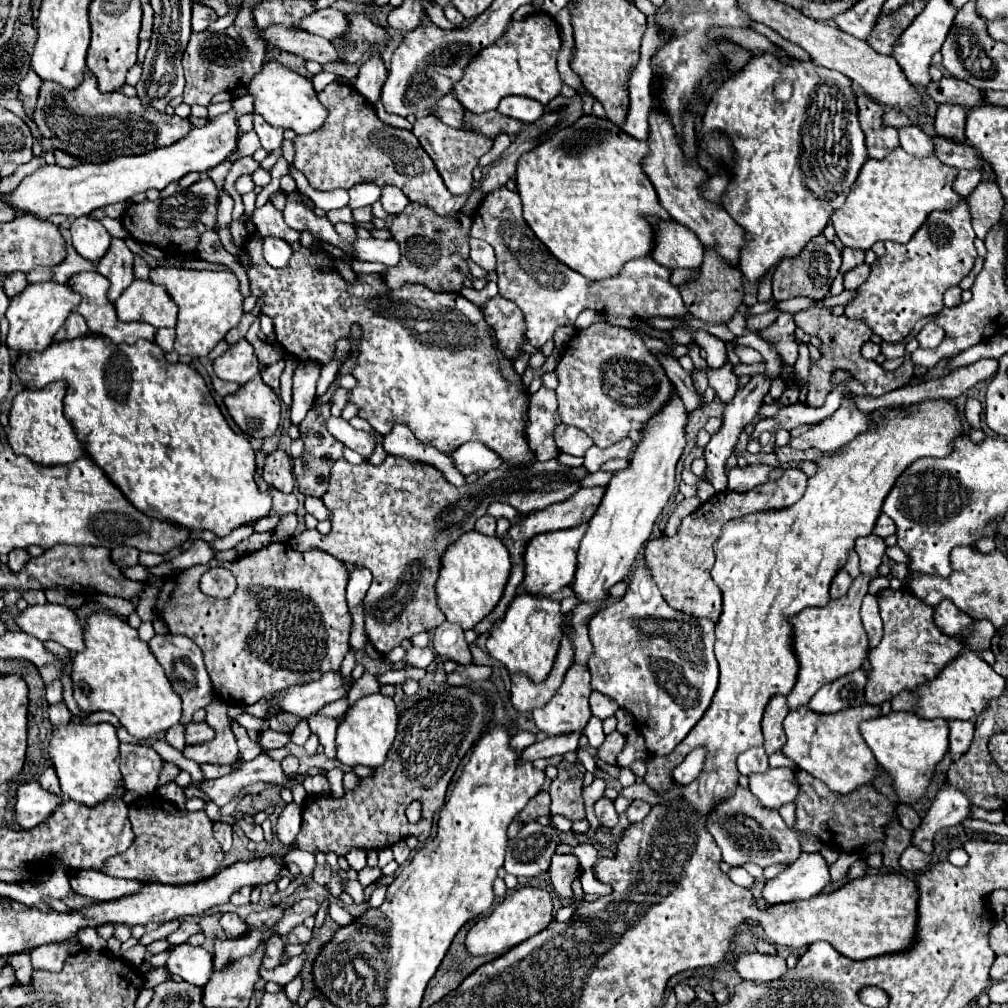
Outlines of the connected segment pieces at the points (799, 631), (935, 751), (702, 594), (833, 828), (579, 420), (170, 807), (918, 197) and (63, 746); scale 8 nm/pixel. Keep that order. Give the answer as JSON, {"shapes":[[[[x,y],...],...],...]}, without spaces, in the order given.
{"shapes":[[[[858,576],[844,598],[830,600],[824,608],[804,608],[798,616],[792,616],[794,650],[798,656],[800,672],[794,690],[786,696],[790,708],[808,704],[814,692],[818,692],[824,684],[834,682],[864,666],[870,648],[868,648],[868,636],[860,620],[860,604],[866,592],[868,592],[868,578]]],[[[890,712],[888,716],[878,716],[876,720],[868,720],[860,724],[862,738],[874,752],[878,764],[892,776],[894,788],[902,802],[912,804],[926,792],[926,782],[934,772],[934,766],[942,760],[942,756],[948,750],[948,722],[924,722],[916,712]]],[[[788,468],[782,472],[782,476],[778,480],[768,480],[748,492],[734,494],[734,492],[726,490],[726,492],[714,494],[708,502],[700,504],[700,508],[696,512],[692,512],[690,516],[686,516],[682,520],[676,536],[672,536],[672,538],[662,536],[656,540],[648,540],[648,544],[644,548],[644,558],[646,558],[648,570],[654,578],[654,582],[658,584],[664,600],[674,610],[680,610],[688,616],[710,618],[712,622],[716,622],[722,612],[722,594],[720,594],[720,588],[716,586],[716,582],[712,580],[710,570],[714,566],[712,544],[720,536],[722,526],[728,520],[742,518],[750,512],[792,506],[804,494],[806,484],[808,484],[808,476],[802,470]]],[[[798,770],[796,780],[800,786],[800,796],[796,800],[796,828],[818,836],[828,848],[836,852],[858,852],[874,840],[884,840],[884,826],[896,816],[896,804],[876,792],[874,786],[862,786],[852,794],[836,794],[828,790],[826,784],[812,778],[808,772]]],[[[608,322],[578,330],[556,366],[558,414],[564,424],[586,432],[598,448],[610,448],[630,430],[642,430],[670,402],[672,382],[638,336]]],[[[150,794],[130,804],[130,822],[136,834],[134,844],[128,848],[128,852],[112,856],[104,864],[102,872],[116,878],[144,882],[156,880],[162,884],[184,886],[202,882],[219,871],[224,854],[212,836],[212,820],[206,816],[206,812],[186,812],[176,808],[172,802]]],[[[896,148],[884,160],[868,158],[844,206],[830,216],[836,228],[836,236],[844,246],[860,250],[870,250],[878,240],[904,244],[912,238],[920,224],[928,220],[930,212],[952,210],[956,204],[960,204],[960,196],[952,188],[956,176],[958,170],[946,166],[936,156],[920,160],[916,156],[908,156],[908,152],[902,148]]],[[[108,722],[92,726],[68,724],[54,728],[54,736],[50,740],[50,758],[60,778],[62,794],[88,808],[94,808],[96,804],[112,798],[122,782],[118,744],[116,728]]]]}

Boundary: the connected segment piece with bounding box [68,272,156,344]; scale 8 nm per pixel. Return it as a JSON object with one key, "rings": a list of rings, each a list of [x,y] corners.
{"rings":[[[80,272],[80,274],[74,274],[68,284],[78,292],[82,294],[82,302],[80,302],[80,308],[76,310],[80,316],[84,316],[84,320],[88,322],[88,328],[92,334],[98,334],[98,336],[106,336],[110,338],[114,344],[120,344],[120,342],[126,342],[126,344],[134,344],[136,340],[144,338],[144,340],[154,340],[154,334],[156,334],[156,328],[152,328],[150,324],[140,324],[140,322],[122,322],[118,320],[116,316],[116,310],[114,310],[114,304],[108,300],[108,278],[104,278],[102,274],[98,272]]]}

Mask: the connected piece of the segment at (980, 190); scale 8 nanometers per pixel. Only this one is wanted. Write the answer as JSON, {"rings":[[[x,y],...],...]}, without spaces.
{"rings":[[[982,180],[968,196],[968,208],[974,222],[974,232],[984,240],[986,232],[1000,220],[1004,210],[1004,198],[996,182]]]}

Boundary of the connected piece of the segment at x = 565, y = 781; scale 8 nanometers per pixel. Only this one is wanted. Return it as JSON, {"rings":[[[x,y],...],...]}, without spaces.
{"rings":[[[562,760],[558,764],[558,776],[551,781],[549,793],[551,796],[550,815],[562,814],[572,822],[586,818],[584,800],[582,800],[582,772],[576,764]]]}

